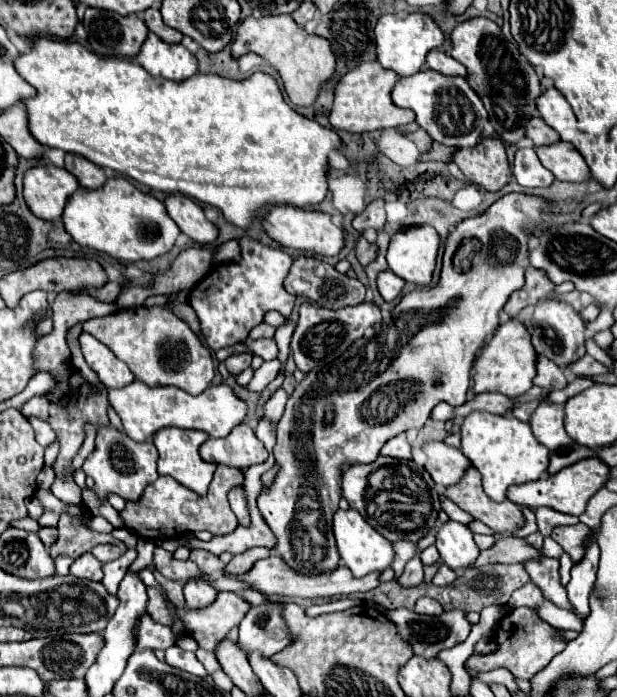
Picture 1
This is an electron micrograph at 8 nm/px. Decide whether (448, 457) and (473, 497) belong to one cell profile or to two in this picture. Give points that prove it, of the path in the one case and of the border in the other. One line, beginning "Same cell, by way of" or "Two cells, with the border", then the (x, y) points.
Two cells, with the border (442, 488), (451, 486), (452, 484), (459, 482), (461, 475), (464, 475), (464, 472), (470, 466), (472, 466)

